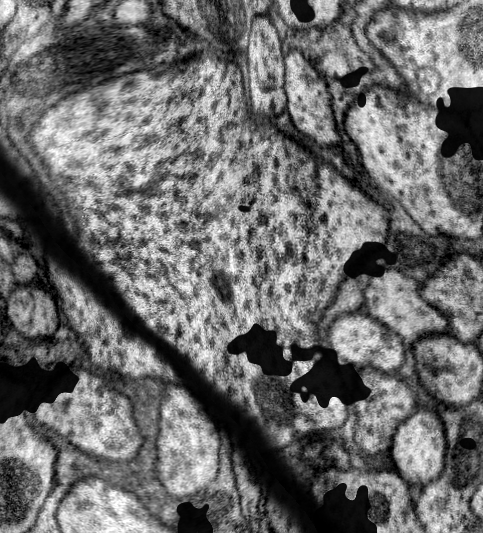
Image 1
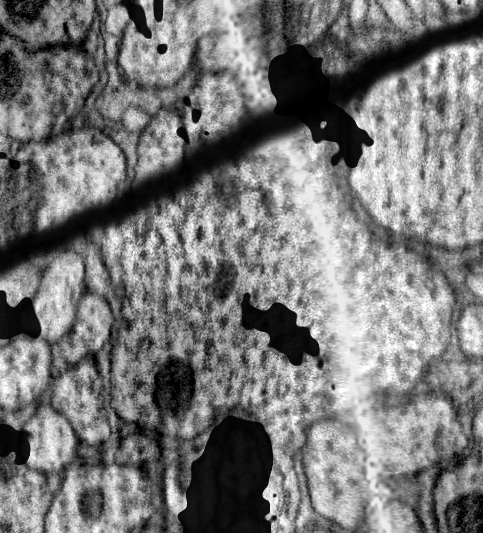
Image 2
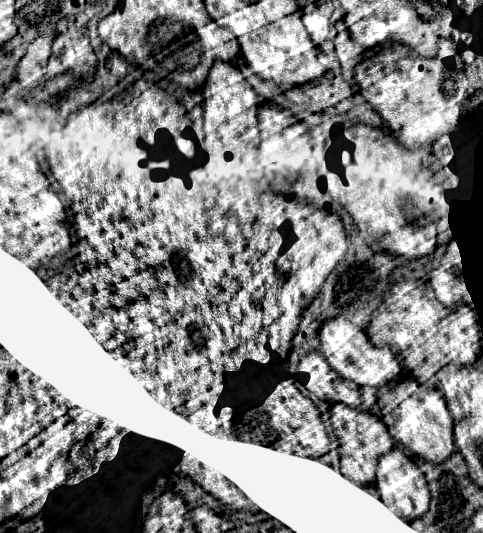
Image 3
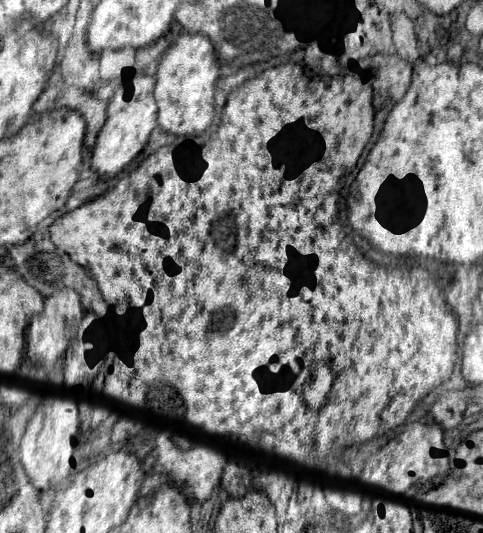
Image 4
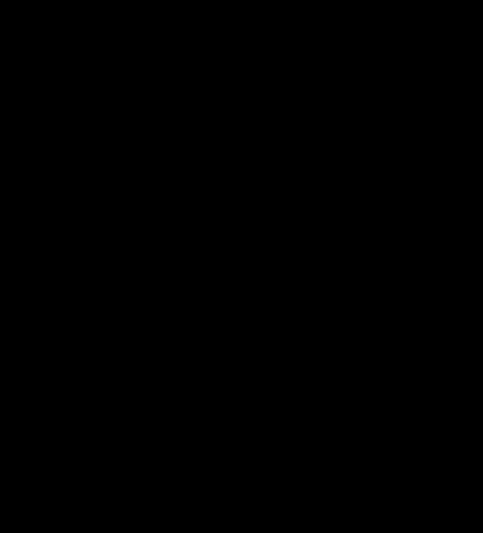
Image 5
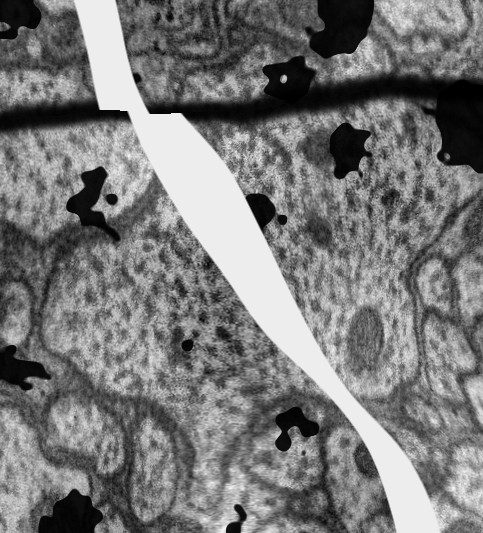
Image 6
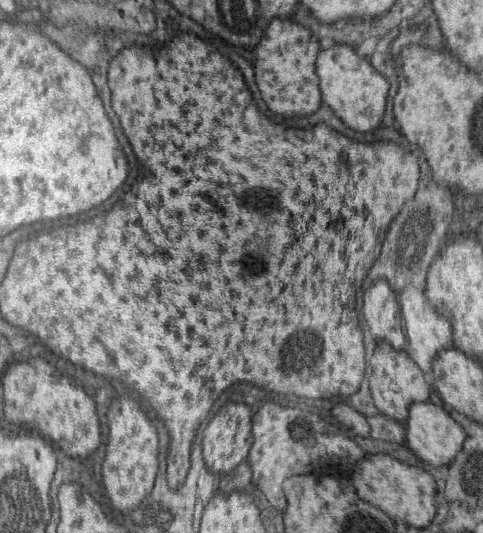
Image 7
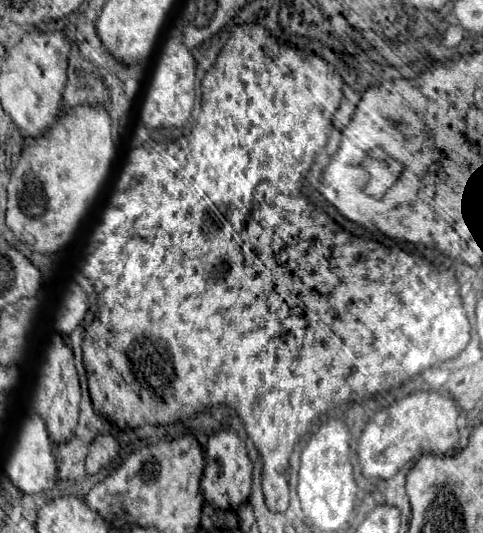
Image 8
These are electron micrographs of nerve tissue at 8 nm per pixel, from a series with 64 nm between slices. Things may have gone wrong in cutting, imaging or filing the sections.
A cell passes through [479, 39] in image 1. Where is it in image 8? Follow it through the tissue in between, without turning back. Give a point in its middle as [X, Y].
[30, 92]

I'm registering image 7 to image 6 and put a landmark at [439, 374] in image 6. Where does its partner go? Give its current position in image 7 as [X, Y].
[385, 395]

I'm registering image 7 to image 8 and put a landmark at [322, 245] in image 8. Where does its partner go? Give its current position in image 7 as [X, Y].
[130, 224]

